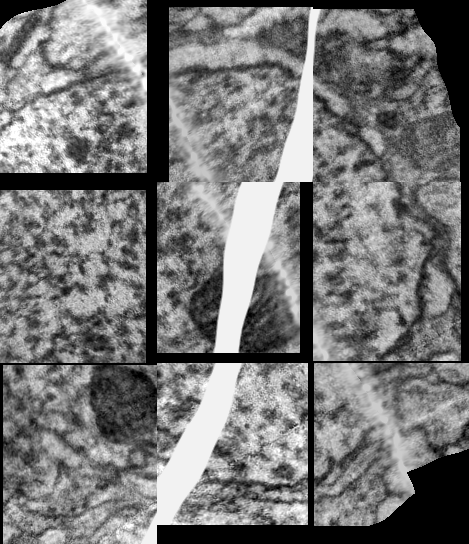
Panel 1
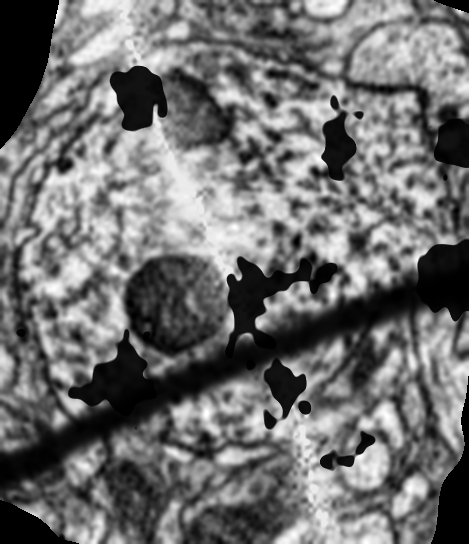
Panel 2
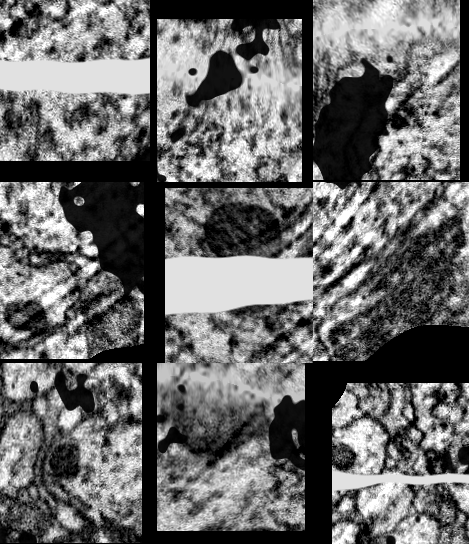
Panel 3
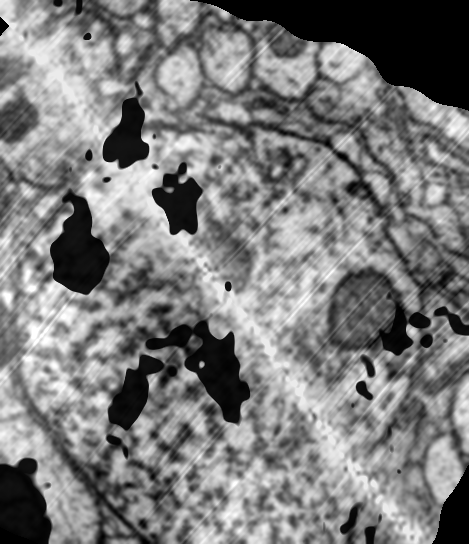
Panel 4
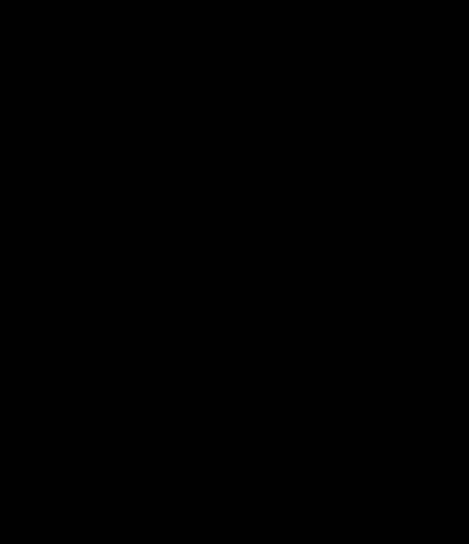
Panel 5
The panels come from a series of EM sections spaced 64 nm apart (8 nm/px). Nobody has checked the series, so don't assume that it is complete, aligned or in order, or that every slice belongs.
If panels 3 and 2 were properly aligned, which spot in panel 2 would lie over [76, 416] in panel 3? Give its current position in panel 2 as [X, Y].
[1, 435]

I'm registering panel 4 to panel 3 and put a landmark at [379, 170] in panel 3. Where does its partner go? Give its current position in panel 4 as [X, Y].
[317, 144]

